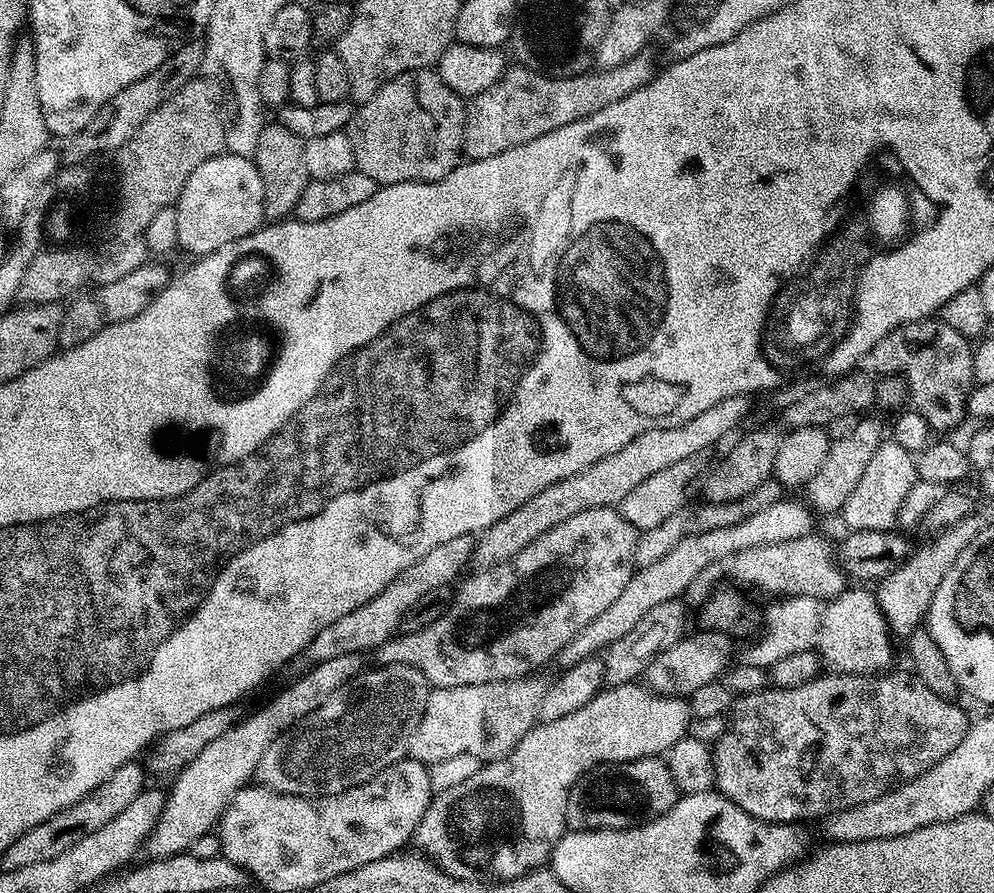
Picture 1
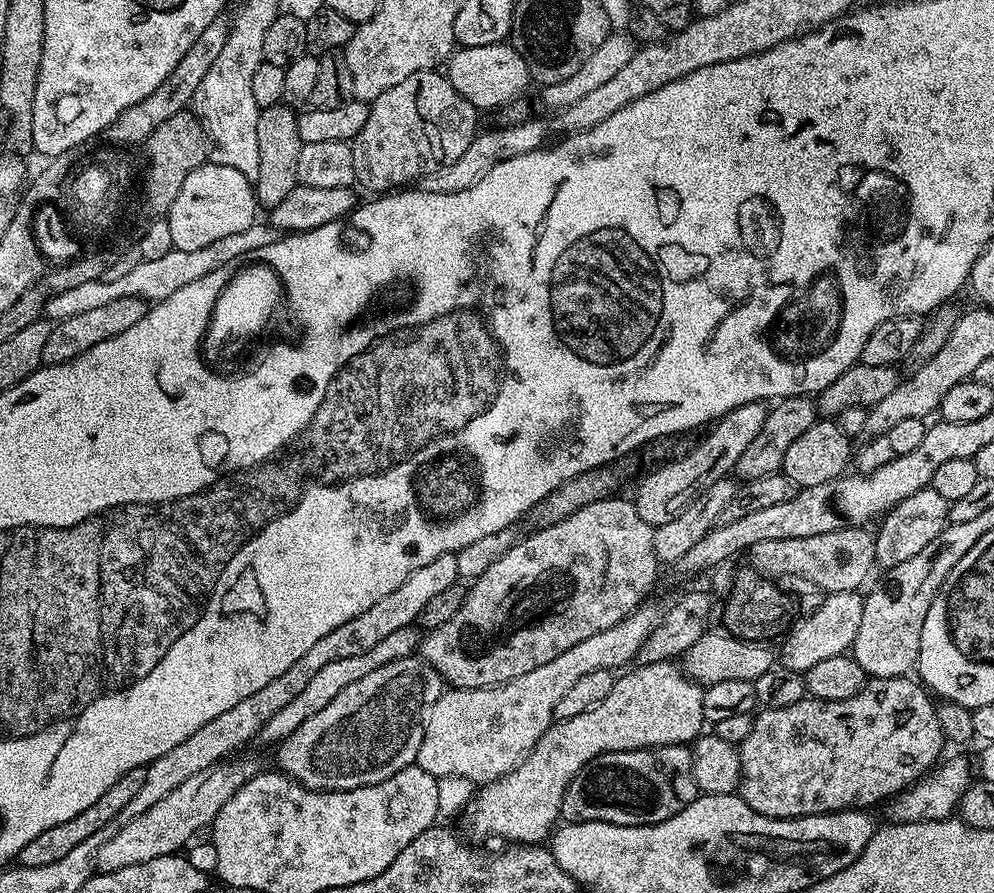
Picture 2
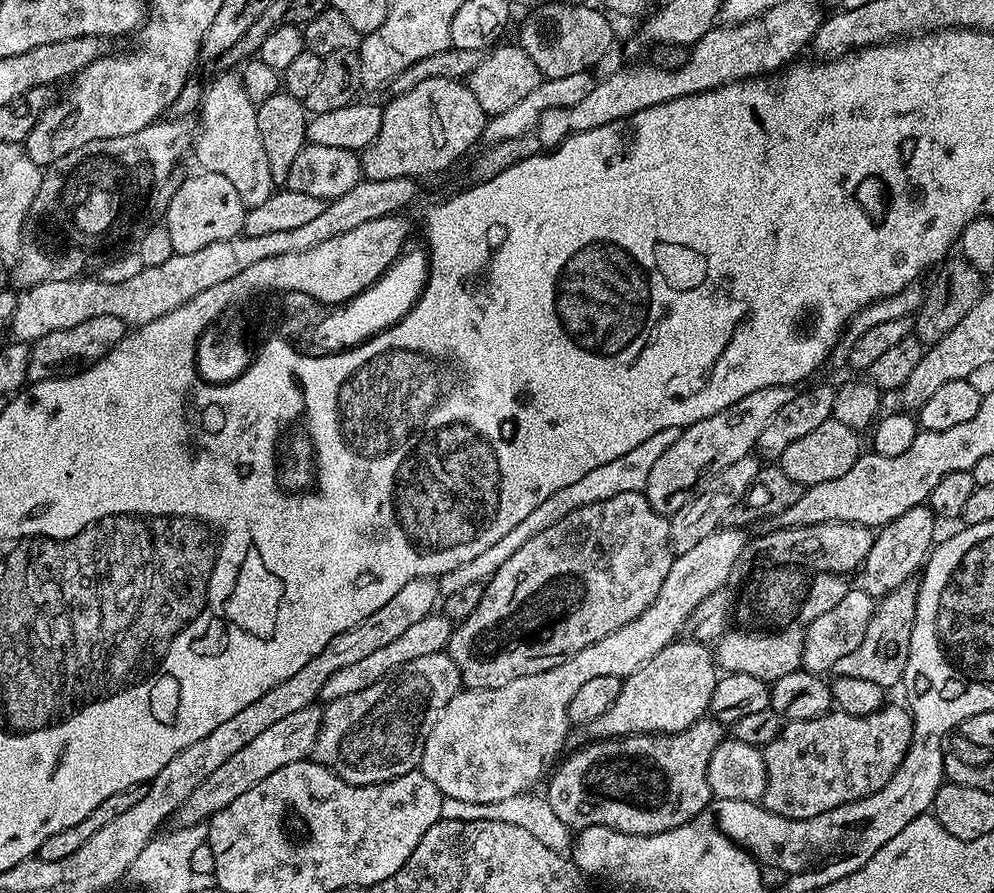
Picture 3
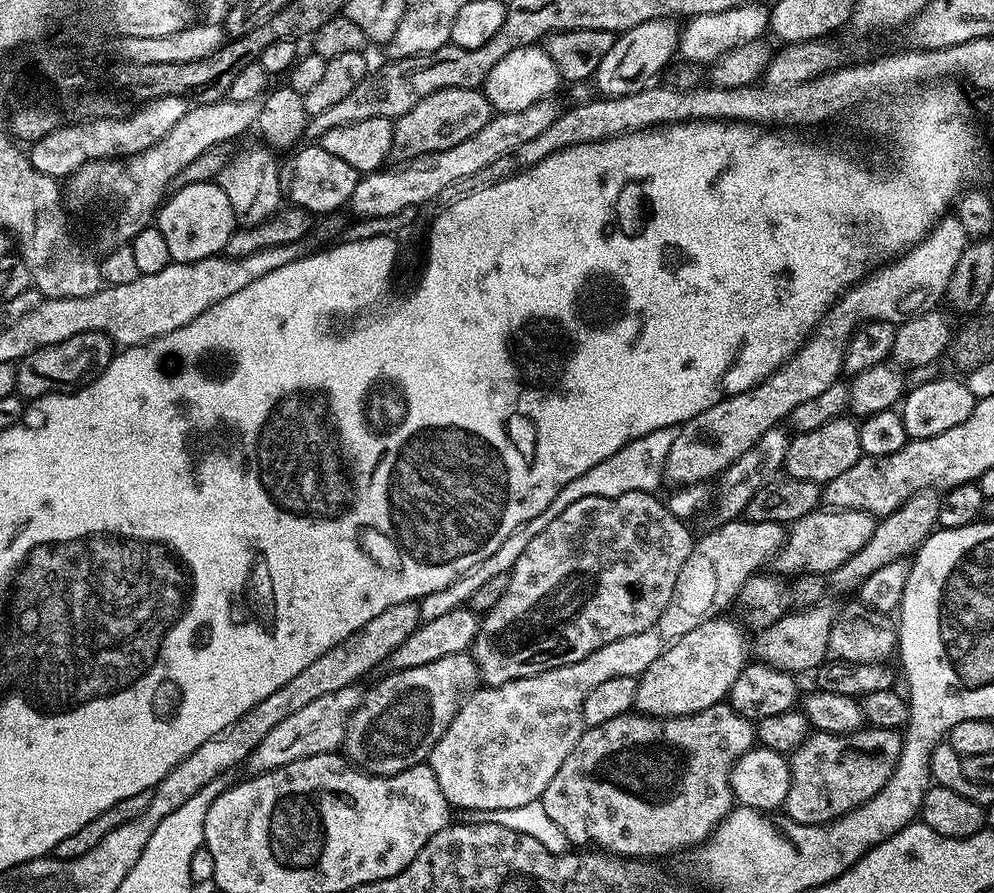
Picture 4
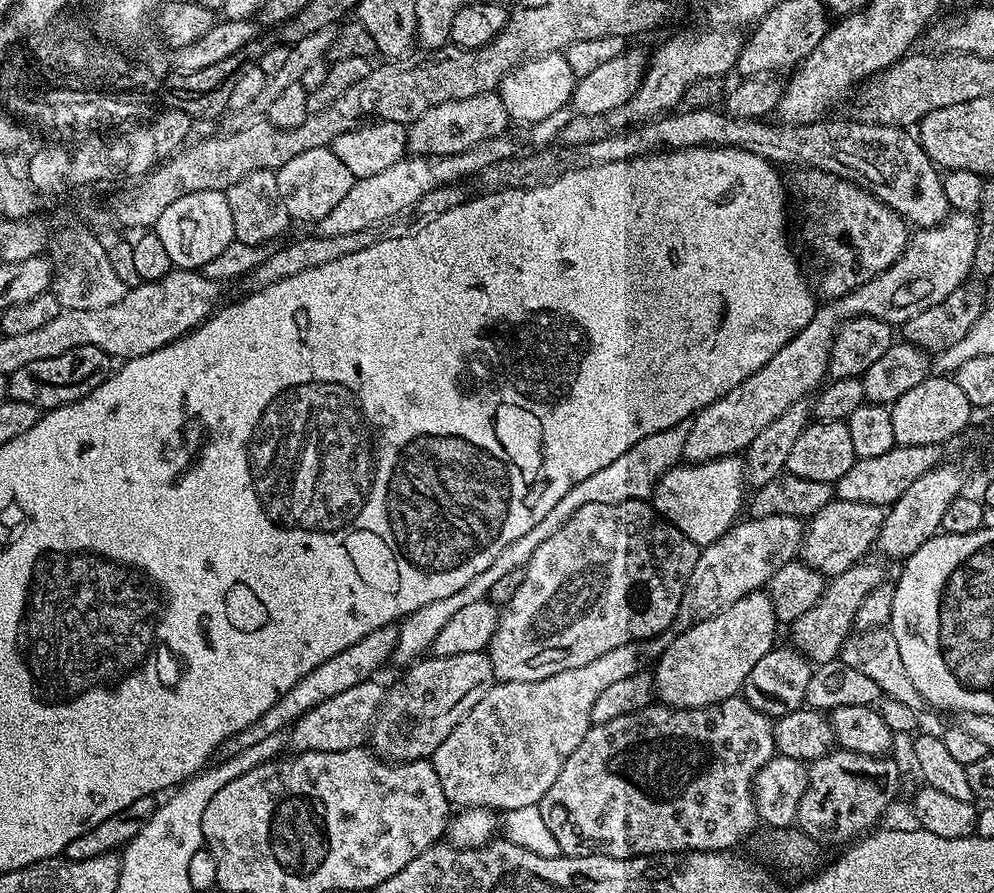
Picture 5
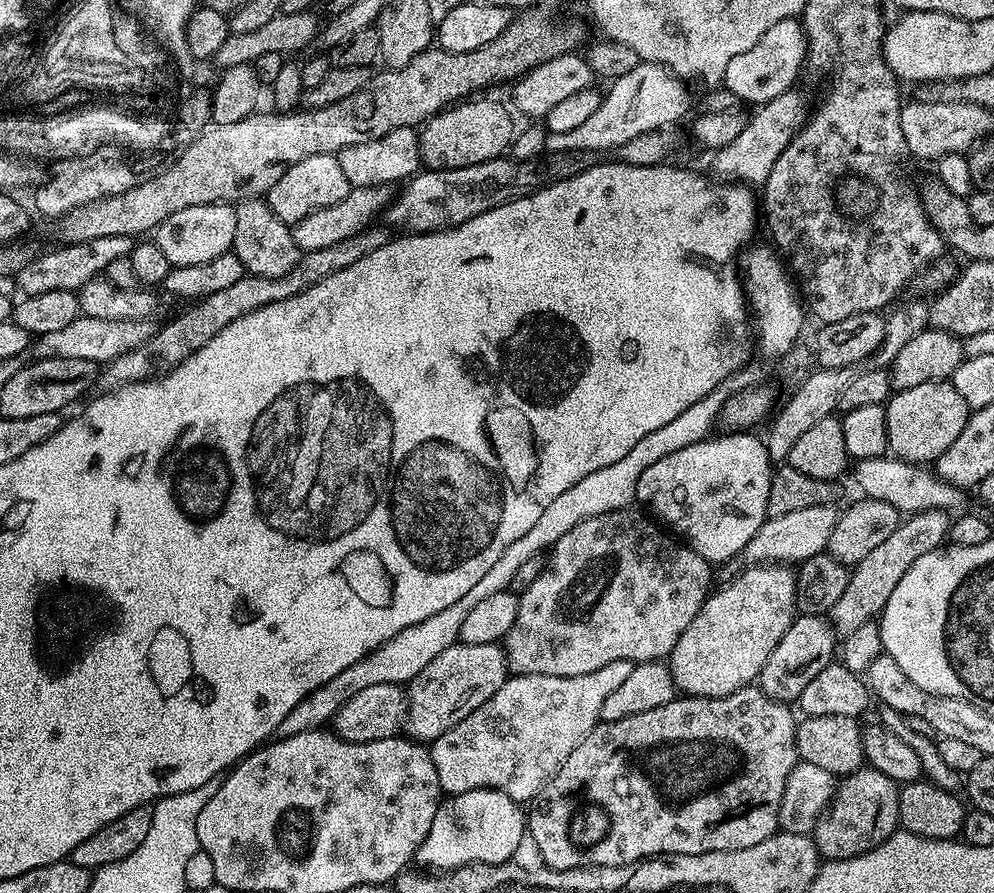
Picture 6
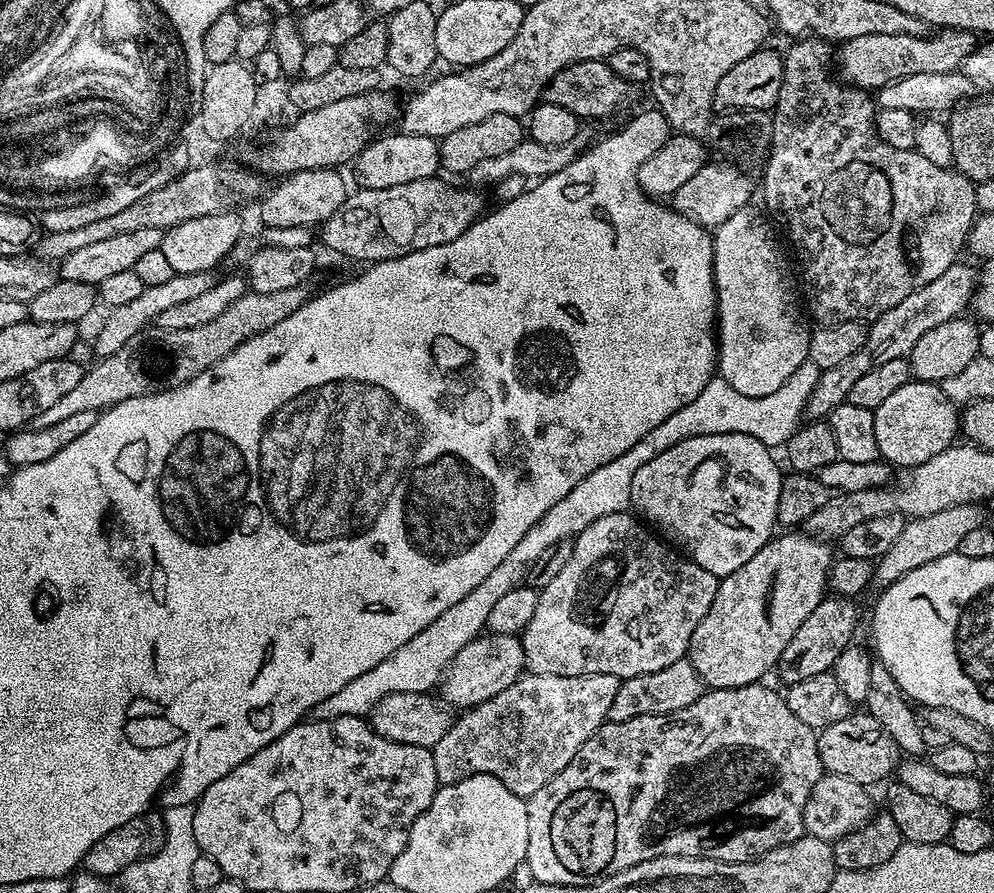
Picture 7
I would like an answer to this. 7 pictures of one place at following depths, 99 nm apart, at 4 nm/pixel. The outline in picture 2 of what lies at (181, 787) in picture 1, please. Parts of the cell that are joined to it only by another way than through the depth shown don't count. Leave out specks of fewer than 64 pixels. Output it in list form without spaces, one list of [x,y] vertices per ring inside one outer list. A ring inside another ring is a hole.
[[[416,624],[402,626],[402,630],[394,630],[394,634],[382,638],[382,642],[377,642],[371,650],[366,650],[366,654],[353,654],[350,658],[338,658],[338,662],[329,662],[328,665],[322,666],[322,670],[318,670],[318,674],[314,674],[314,678],[310,678],[310,682],[306,682],[306,686],[298,694],[298,698],[294,698],[286,706],[282,706],[282,710],[278,710],[278,714],[274,714],[274,718],[270,718],[270,722],[266,722],[266,726],[262,726],[258,737],[259,743],[274,746],[284,741],[290,734],[294,734],[294,730],[298,730],[298,726],[302,726],[302,722],[306,722],[306,718],[318,714],[318,710],[324,709],[337,694],[342,694],[342,690],[346,690],[346,686],[366,678],[366,674],[370,674],[374,670],[382,670],[382,666],[386,666],[390,662],[413,655],[419,649],[421,639],[422,632]]]

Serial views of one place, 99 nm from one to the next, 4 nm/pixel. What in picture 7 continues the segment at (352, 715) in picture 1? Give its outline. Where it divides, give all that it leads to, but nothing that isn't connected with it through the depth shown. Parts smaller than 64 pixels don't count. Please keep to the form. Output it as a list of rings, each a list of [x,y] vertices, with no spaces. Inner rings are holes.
[[[488,632],[475,636],[466,642],[466,646],[462,646],[452,665],[445,670],[438,692],[444,703],[453,709],[467,710],[494,698],[494,694],[502,694],[506,686],[514,686],[514,682],[525,672],[520,636]]]

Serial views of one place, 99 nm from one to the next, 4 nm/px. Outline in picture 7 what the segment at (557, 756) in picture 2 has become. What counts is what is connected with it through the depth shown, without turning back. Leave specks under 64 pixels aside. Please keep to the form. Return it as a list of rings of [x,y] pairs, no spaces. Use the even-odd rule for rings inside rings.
[[[788,530],[783,533],[785,536],[780,536],[780,534],[773,535],[772,539],[762,546],[762,550],[758,550],[758,554],[754,554],[754,558],[750,558],[750,562],[746,562],[746,566],[738,566],[738,570],[734,570],[734,574],[725,576],[720,580],[718,594],[714,594],[714,602],[710,606],[706,618],[702,618],[702,622],[698,622],[698,630],[694,630],[694,638],[690,638],[690,646],[686,657],[694,666],[694,670],[698,670],[698,674],[704,679],[705,685],[709,689],[737,688],[738,686],[750,686],[751,684],[761,683],[765,679],[763,676],[771,668],[773,671],[779,665],[782,658],[782,650],[786,650],[786,645],[790,643],[790,638],[794,638],[798,626],[802,626],[802,622],[806,622],[806,618],[810,618],[811,612],[814,611],[814,606],[818,606],[820,601],[825,599],[828,577],[832,571],[832,561],[834,559],[834,553],[832,553],[833,545],[810,534],[803,534],[804,536],[802,536],[799,532],[798,530]]]

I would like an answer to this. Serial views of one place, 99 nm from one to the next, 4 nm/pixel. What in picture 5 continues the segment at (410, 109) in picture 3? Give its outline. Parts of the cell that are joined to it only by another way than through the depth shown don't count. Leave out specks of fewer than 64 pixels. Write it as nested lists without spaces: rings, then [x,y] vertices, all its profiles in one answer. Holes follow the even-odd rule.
[[[499,91],[483,92],[474,98],[462,98],[442,102],[426,114],[419,116],[412,124],[407,125],[408,152],[413,156],[449,156],[462,150],[470,150],[470,146],[478,146],[478,142],[489,140],[495,136],[505,135],[510,121],[506,114],[506,106],[502,106]]]

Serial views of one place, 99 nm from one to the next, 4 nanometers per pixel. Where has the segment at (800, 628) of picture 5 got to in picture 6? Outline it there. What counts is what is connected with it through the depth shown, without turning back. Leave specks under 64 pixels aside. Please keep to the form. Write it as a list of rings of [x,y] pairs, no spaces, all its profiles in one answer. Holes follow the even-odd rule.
[[[926,509],[916,515],[901,519],[900,525],[881,544],[870,550],[862,562],[851,569],[846,592],[838,602],[834,602],[830,613],[830,627],[837,637],[843,638],[854,634],[858,626],[875,621],[884,611],[886,602],[890,602],[890,594],[894,594],[894,586],[902,582],[902,574],[922,558],[922,554],[930,554],[948,540],[950,516],[945,509]]]

